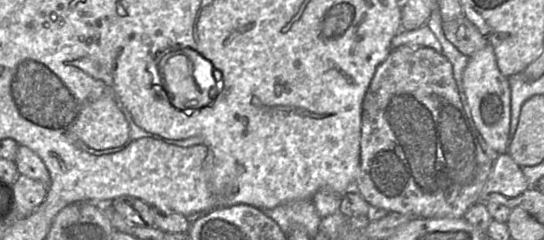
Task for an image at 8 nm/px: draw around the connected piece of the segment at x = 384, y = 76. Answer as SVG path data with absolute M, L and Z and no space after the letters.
M400 46L391 50L388 57L376 69L362 104L362 125L360 138L360 172L355 181L357 192L370 205L382 208L388 213L412 215L418 218L463 218L466 211L479 200L485 182L492 170L493 161L483 151L472 132L459 96L451 62L429 47Z

